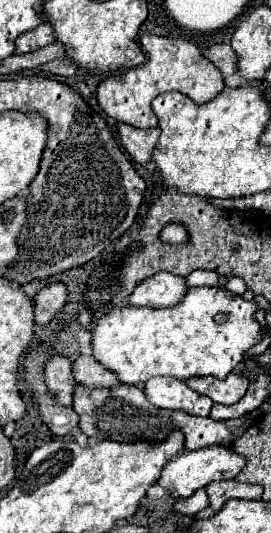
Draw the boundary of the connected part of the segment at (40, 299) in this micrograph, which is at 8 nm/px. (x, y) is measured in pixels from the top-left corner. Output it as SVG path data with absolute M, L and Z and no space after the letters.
M61 281L45 285L37 295L35 295L35 321L37 325L47 325L53 315L63 309L67 301L67 287Z

